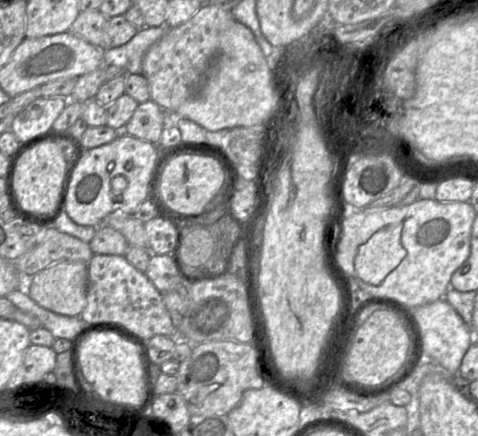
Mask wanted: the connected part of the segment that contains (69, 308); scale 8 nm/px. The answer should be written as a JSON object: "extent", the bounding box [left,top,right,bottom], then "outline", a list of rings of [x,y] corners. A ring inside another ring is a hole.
{"extent":[25,261,88,317],"outline":[[[60,261],[41,270],[31,278],[25,278],[26,293],[40,306],[57,314],[80,317],[87,304],[88,263],[83,261]]]}

